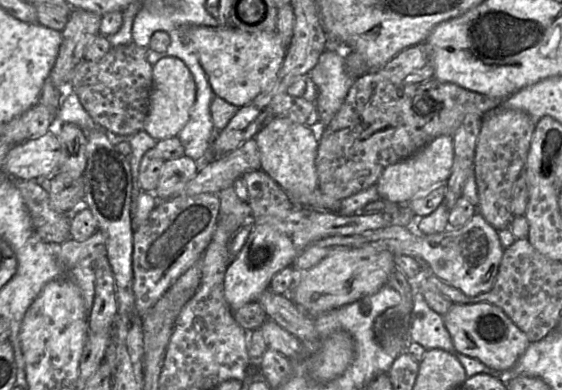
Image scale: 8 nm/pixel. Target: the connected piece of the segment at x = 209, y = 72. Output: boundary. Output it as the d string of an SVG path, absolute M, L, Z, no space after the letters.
M190 26L184 30L184 41L195 49L213 94L238 108L269 89L286 52L277 31L244 32L234 26Z

